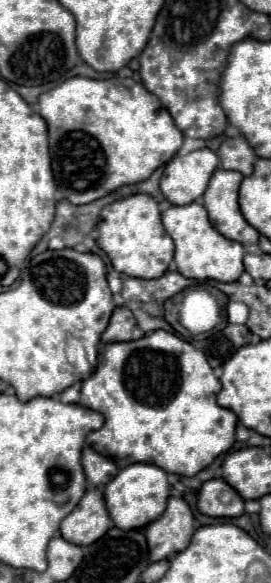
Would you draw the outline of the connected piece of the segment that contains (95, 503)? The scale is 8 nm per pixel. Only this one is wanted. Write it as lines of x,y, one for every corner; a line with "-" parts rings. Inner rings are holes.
88,490
80,504
64,518
60,524
62,538
78,544
78,546
88,546
102,538
112,526
112,520
108,516
104,496
98,490

